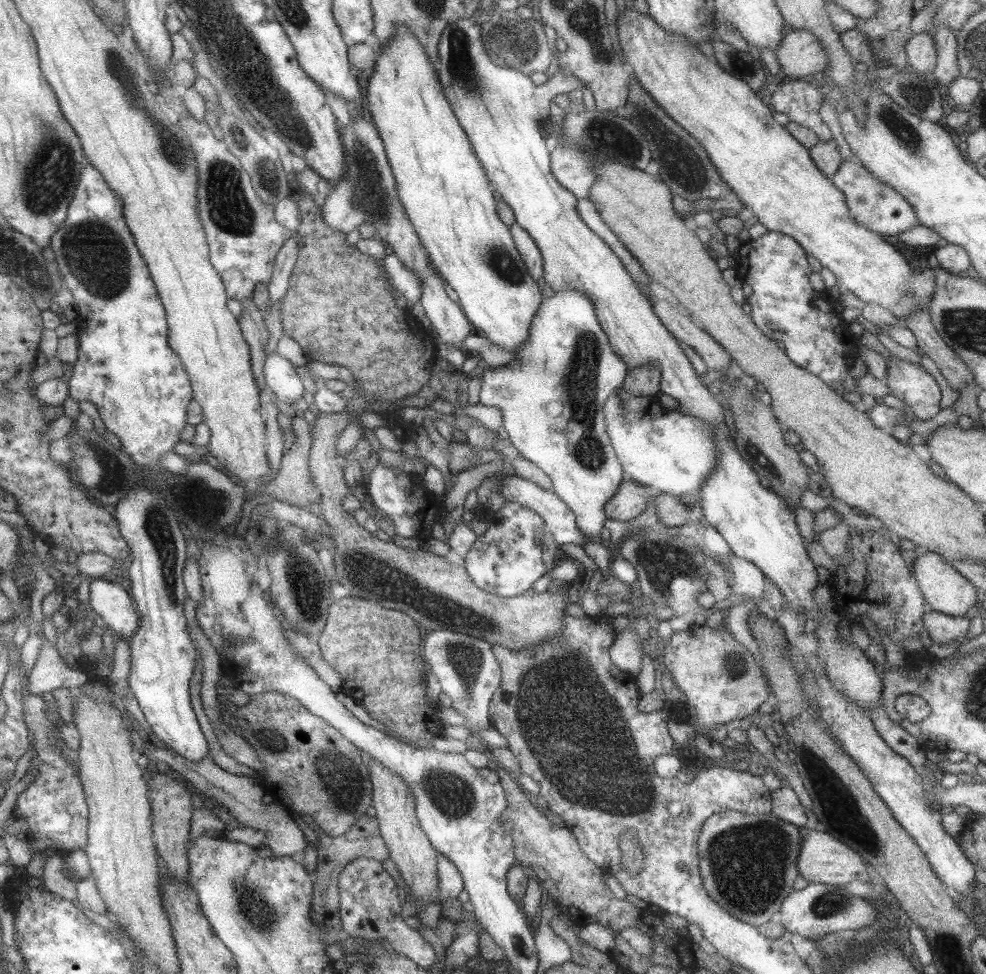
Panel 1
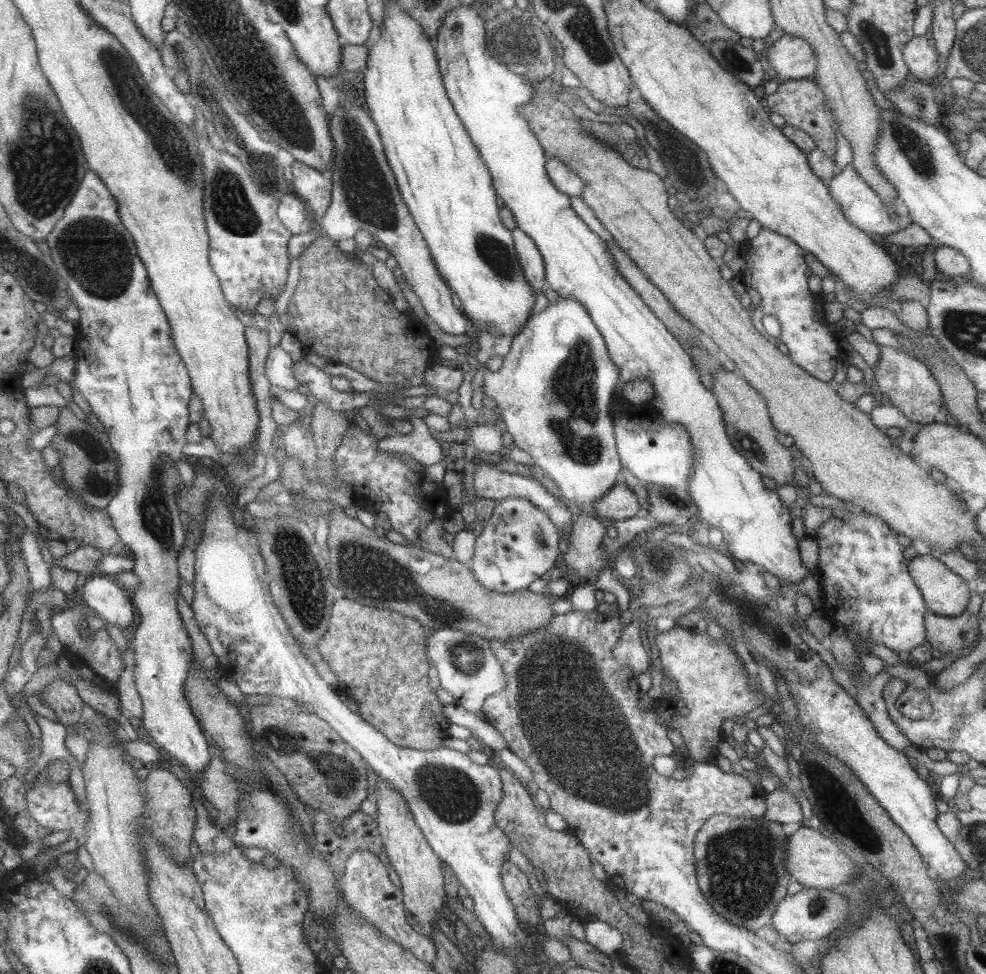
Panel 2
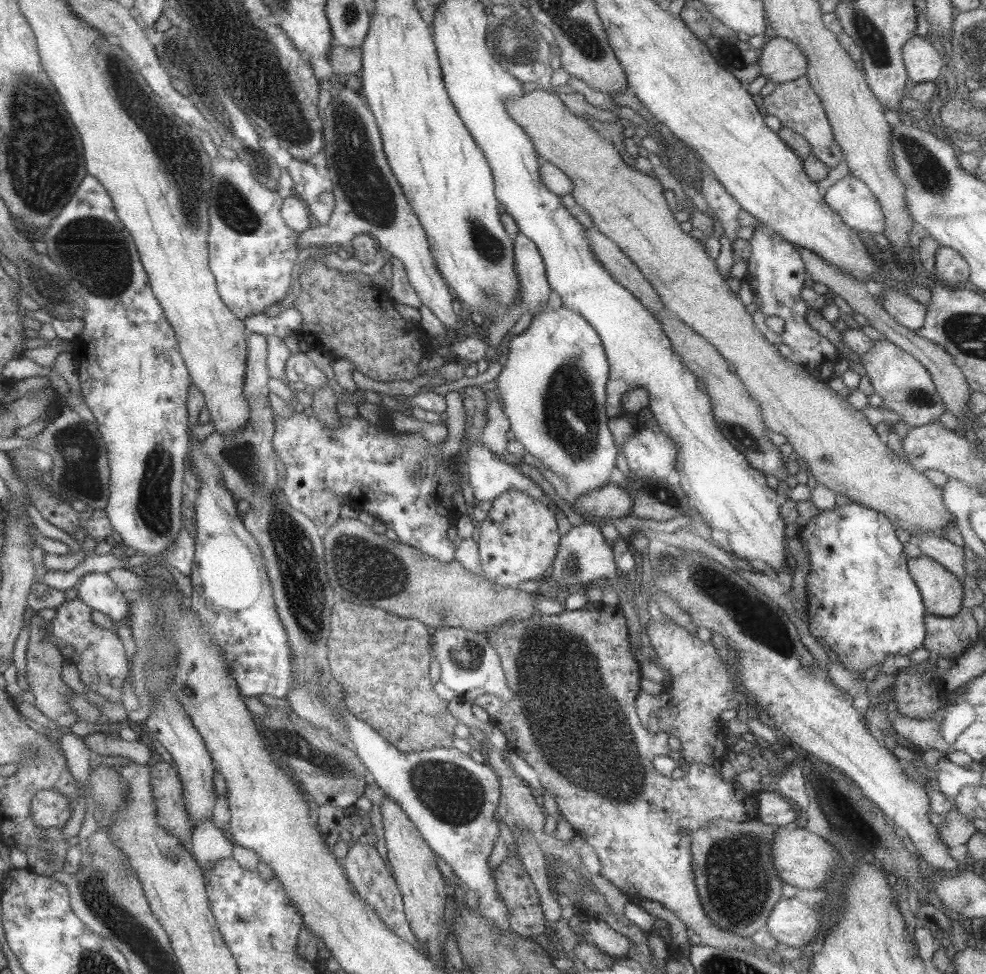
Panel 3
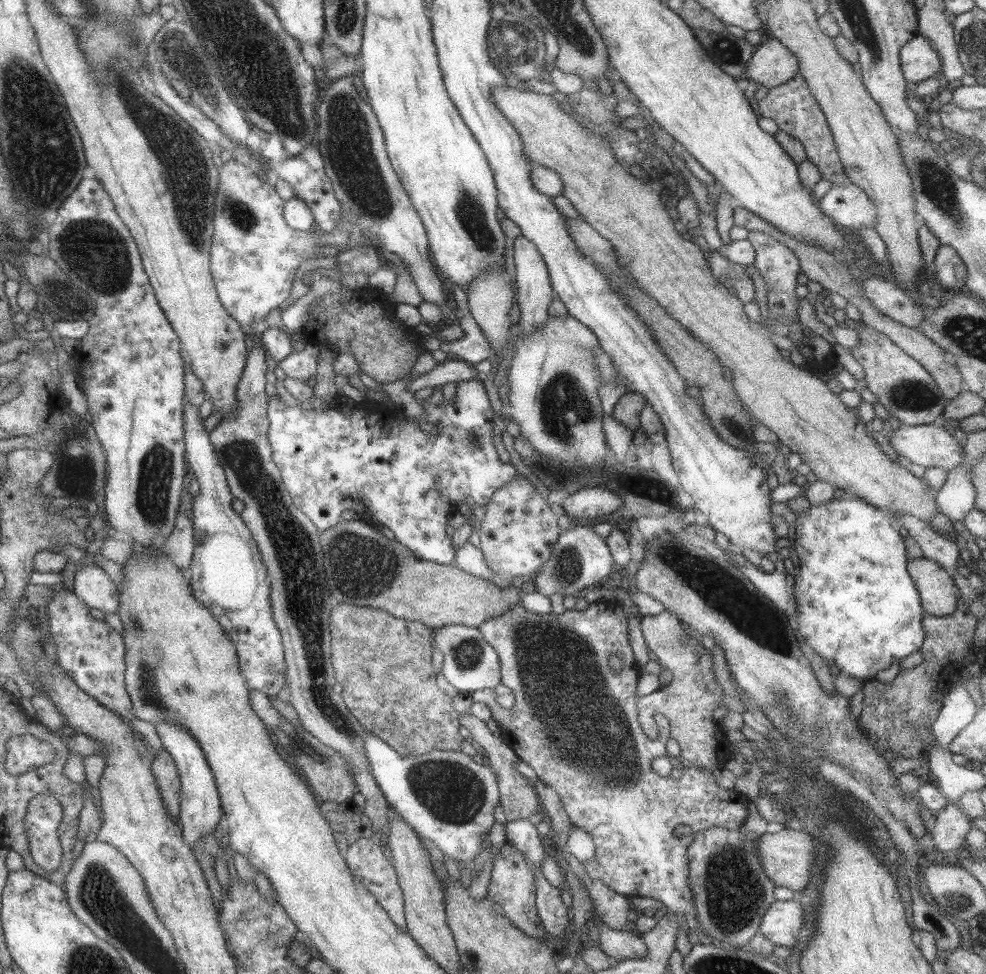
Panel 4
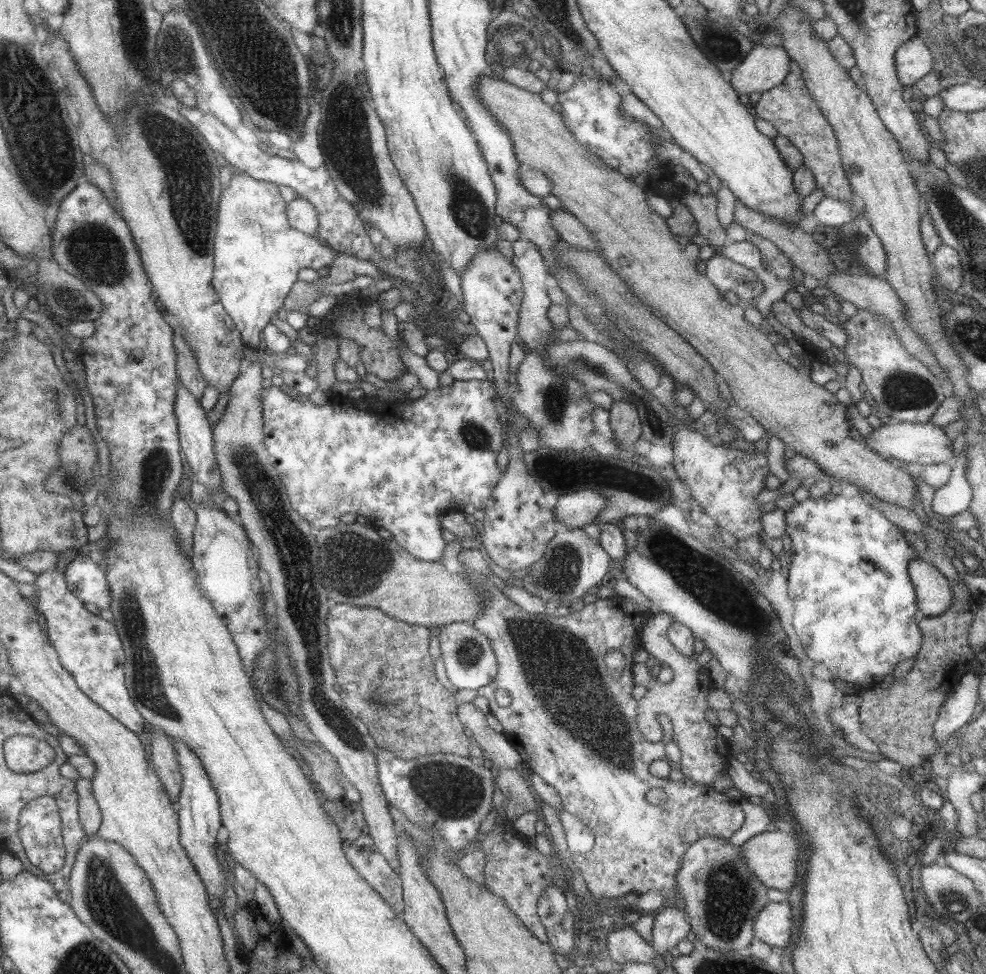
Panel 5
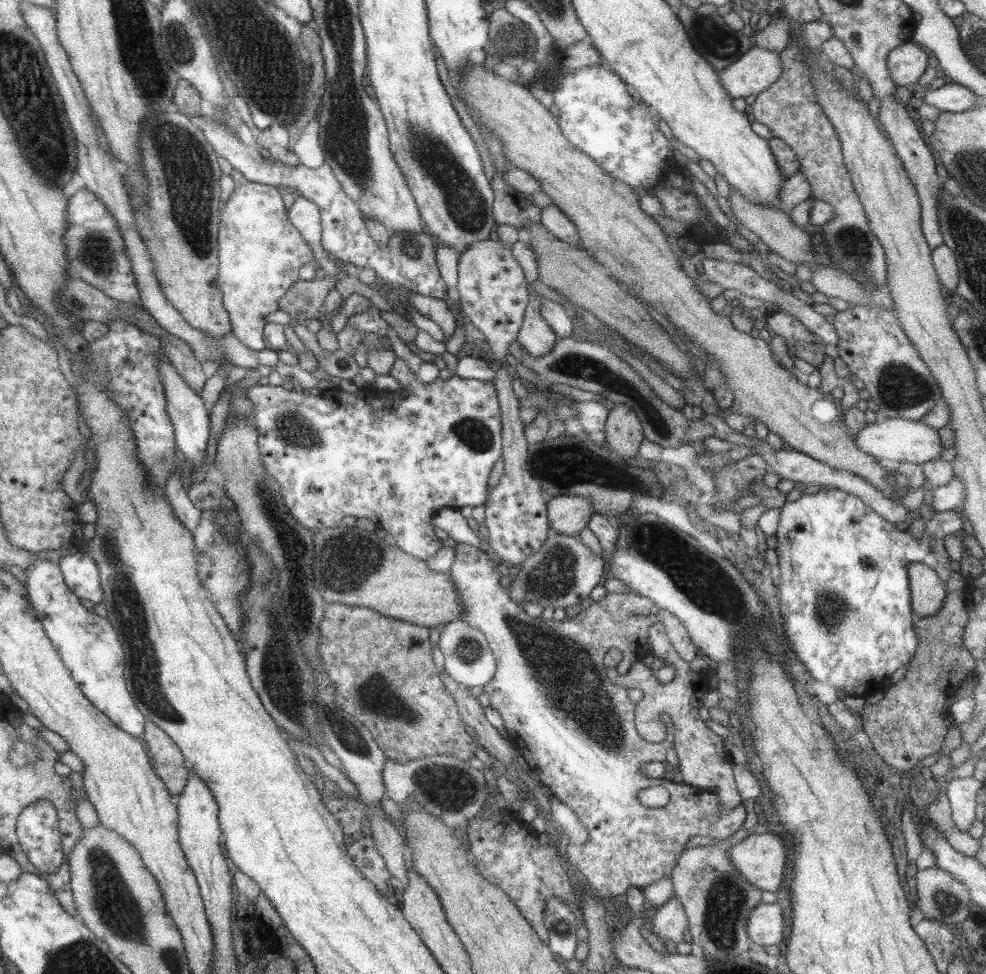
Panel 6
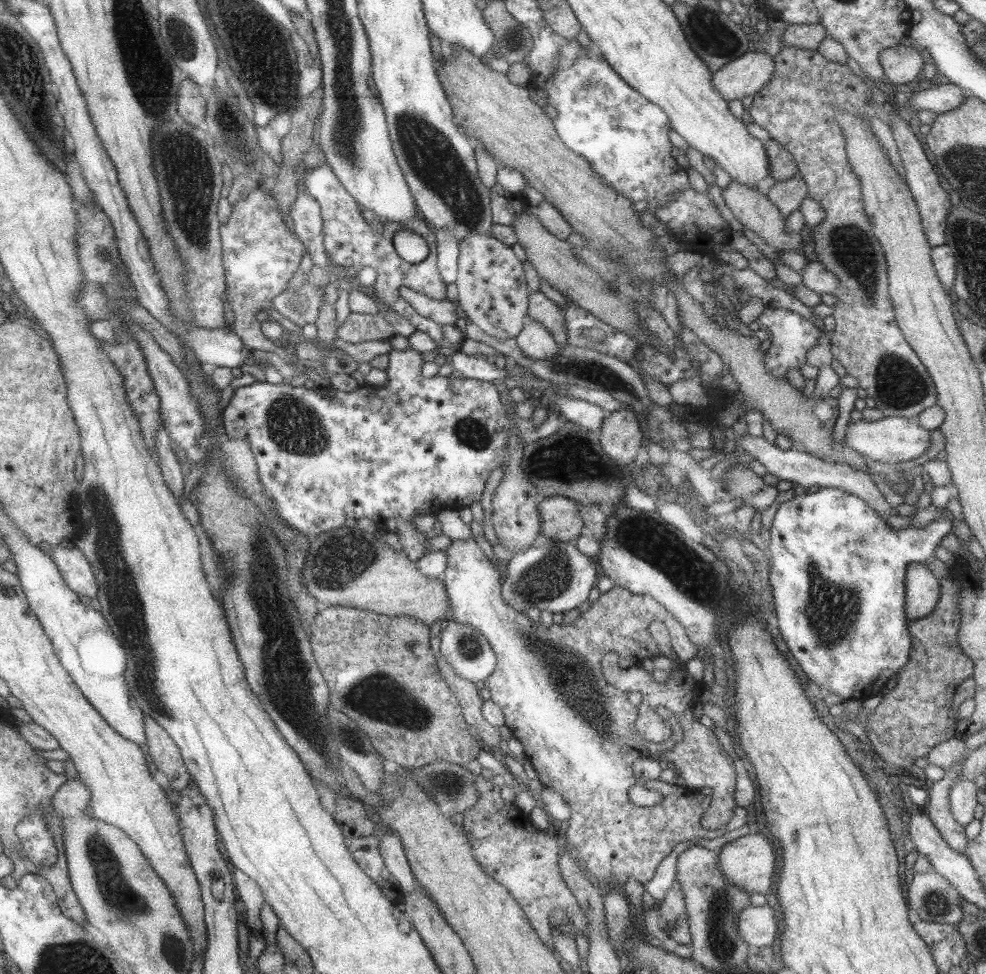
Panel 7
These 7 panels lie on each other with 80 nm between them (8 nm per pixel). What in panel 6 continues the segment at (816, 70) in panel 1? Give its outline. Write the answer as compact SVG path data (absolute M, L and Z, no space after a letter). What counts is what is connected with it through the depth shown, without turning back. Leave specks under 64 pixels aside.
M752 47L734 63L719 71L720 85L729 98L757 94L776 81L781 72L779 52Z

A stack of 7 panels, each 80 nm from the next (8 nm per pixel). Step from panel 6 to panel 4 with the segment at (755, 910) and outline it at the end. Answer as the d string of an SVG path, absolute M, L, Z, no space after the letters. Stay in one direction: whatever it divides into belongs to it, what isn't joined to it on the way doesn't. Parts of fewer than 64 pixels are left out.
M775 900L767 907L765 916L761 918L758 934L774 946L791 948L799 938L799 931L803 928L803 907L795 900Z

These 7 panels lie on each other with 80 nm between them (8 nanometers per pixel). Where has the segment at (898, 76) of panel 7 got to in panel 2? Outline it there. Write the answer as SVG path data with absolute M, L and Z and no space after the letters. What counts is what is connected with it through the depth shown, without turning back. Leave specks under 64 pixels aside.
M913 36L905 44L902 57L910 77L916 80L935 81L935 72L939 70L939 58L931 40L927 40L925 36Z

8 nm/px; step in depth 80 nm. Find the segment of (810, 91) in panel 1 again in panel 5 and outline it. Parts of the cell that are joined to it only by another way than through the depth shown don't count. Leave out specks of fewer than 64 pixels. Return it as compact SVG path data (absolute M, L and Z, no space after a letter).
M790 58L787 74L781 82L760 93L760 99L753 105L755 116L770 122L779 136L785 137L801 153L802 166L813 175L816 188L821 188L824 196L832 196L844 202L854 201L845 172L843 171L838 142L831 125L821 114L816 102L810 97L802 70Z

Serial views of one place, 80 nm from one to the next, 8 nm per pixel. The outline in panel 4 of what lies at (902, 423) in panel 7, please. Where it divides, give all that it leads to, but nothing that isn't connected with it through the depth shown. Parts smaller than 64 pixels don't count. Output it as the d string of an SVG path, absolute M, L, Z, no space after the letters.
M939 422L927 425L900 425L891 433L885 433L889 446L898 456L906 458L911 463L926 468L941 467L946 471L961 464L963 448L955 441L952 434L947 433L946 427Z

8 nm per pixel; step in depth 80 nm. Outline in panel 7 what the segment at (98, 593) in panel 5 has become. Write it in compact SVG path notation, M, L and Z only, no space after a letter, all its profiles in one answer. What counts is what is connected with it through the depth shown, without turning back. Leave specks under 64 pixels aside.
M65 544L51 547L49 555L60 569L64 581L75 594L93 598L98 591L91 565L86 555L77 547L65 547Z

